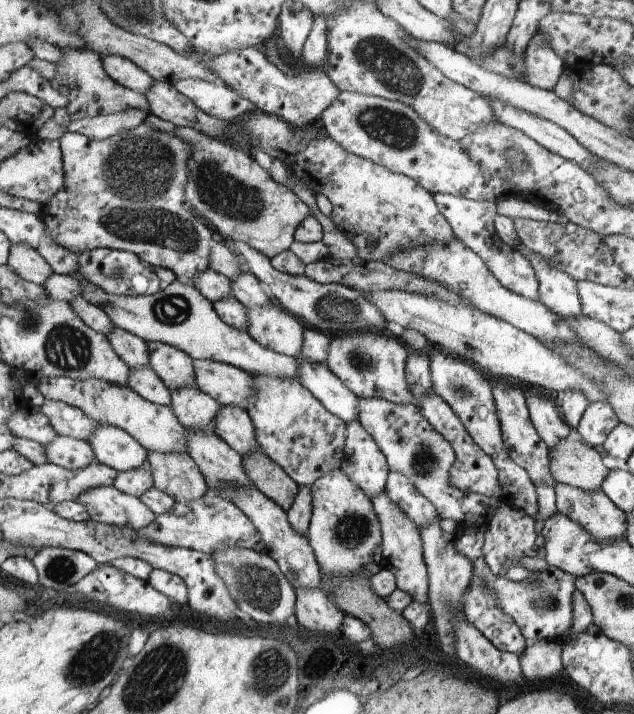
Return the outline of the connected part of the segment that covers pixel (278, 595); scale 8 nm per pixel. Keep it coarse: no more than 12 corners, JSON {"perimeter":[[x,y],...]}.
{"perimeter":[[217,549],[217,572],[261,624],[294,623],[297,592],[269,552]]}

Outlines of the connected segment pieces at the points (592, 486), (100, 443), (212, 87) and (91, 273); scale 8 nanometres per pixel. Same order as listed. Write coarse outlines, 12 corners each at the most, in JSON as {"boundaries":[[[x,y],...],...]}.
{"boundaries":[[[577,430],[550,450],[557,483],[597,492],[610,476]],[[100,424],[96,460],[118,471],[148,467],[150,451],[118,426]],[[192,77],[175,88],[230,124],[259,110],[223,82]],[[99,248],[80,272],[111,295],[155,295],[164,288],[137,254]]]}

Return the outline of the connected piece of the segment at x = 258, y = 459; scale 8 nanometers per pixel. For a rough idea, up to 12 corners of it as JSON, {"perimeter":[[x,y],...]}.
{"perimeter":[[262,450],[243,456],[255,487],[289,512],[300,484]]}

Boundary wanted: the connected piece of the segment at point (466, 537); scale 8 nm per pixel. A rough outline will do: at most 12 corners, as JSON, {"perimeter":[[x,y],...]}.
{"perimeter":[[487,527],[456,546],[495,588],[527,645],[574,626],[577,578],[552,565],[521,582],[495,574],[483,554]]}

